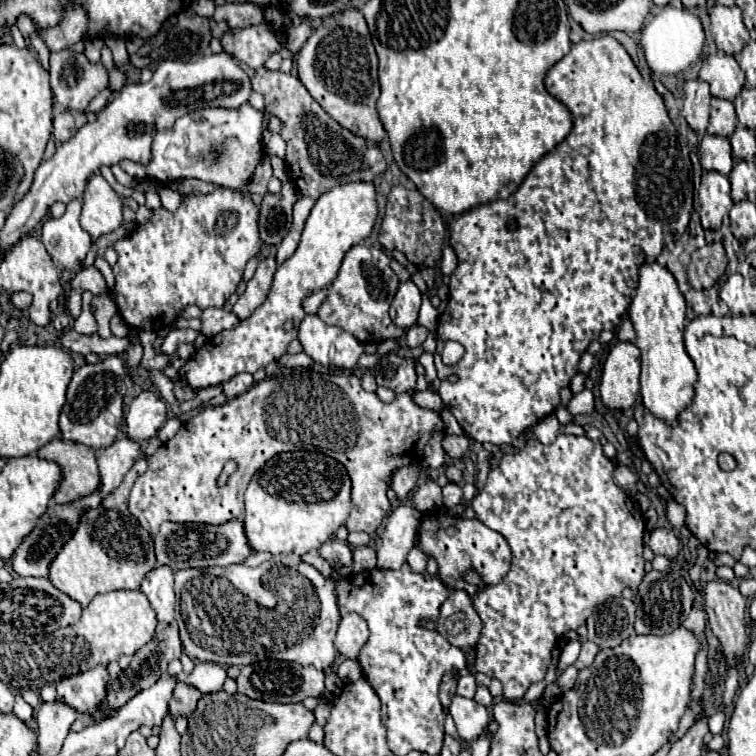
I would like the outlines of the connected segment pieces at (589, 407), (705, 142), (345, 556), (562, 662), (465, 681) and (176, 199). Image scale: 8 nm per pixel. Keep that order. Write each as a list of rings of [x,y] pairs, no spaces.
[[[585,388],[579,394],[575,394],[568,404],[568,410],[572,416],[591,414],[594,411],[594,395],[592,391]]]
[[[705,136],[699,146],[701,166],[705,170],[715,170],[721,174],[729,174],[733,168],[733,156],[731,156],[731,144],[727,138],[721,136]]]
[[[339,540],[325,542],[321,546],[321,556],[329,562],[337,562],[337,568],[353,564],[353,550],[347,546],[347,542],[339,542]]]
[[[571,642],[571,644],[567,644],[565,648],[563,648],[563,652],[561,652],[561,656],[559,656],[559,664],[557,664],[557,668],[565,668],[565,666],[569,666],[569,664],[573,664],[575,660],[577,660],[577,654],[579,654],[579,642]]]
[[[467,674],[467,676],[461,676],[461,678],[459,678],[457,694],[463,696],[463,698],[473,698],[473,696],[475,696],[475,688],[477,688],[475,678],[473,678],[471,674]]]
[[[163,188],[159,192],[159,196],[161,196],[161,204],[163,204],[165,210],[177,210],[179,204],[181,204],[181,200],[183,200],[183,196],[177,194],[177,192],[173,192],[171,188]]]

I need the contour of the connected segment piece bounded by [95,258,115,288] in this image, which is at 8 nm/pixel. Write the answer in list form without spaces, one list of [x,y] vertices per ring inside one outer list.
[[[97,258],[97,260],[95,260],[95,266],[103,272],[103,276],[105,276],[105,280],[107,280],[107,286],[113,288],[113,286],[115,286],[115,274],[113,274],[113,268],[111,268],[103,258]]]

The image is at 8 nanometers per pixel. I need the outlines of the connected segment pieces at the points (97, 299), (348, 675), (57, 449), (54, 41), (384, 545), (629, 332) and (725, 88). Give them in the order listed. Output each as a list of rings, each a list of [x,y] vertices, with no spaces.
[[[109,294],[93,296],[91,310],[93,310],[93,316],[97,318],[97,324],[99,324],[99,332],[97,334],[101,338],[109,338],[111,336],[111,332],[109,332],[109,320],[117,312],[117,304],[109,298]]]
[[[343,660],[339,664],[339,670],[337,670],[337,676],[343,680],[343,682],[357,682],[357,678],[361,678],[361,668],[355,660]]]
[[[55,438],[37,450],[37,456],[55,462],[63,472],[59,488],[55,490],[55,502],[67,504],[97,490],[99,470],[91,448]]]
[[[73,6],[65,12],[65,20],[47,32],[43,32],[45,44],[51,52],[59,52],[65,48],[71,48],[79,40],[83,40],[83,32],[87,28],[87,14],[83,8]]]
[[[399,504],[387,516],[387,524],[381,534],[381,544],[377,546],[377,568],[379,570],[397,570],[407,562],[407,554],[411,552],[411,548],[415,544],[415,532],[417,532],[415,528],[417,528],[419,520],[421,520],[421,512],[417,512],[409,504]]]
[[[625,318],[625,320],[621,322],[621,326],[619,326],[619,330],[617,330],[617,338],[623,340],[623,342],[635,342],[637,334],[635,334],[633,324],[629,322],[629,318]]]
[[[723,52],[705,58],[699,70],[699,78],[709,82],[713,96],[725,100],[733,100],[745,86],[745,74],[739,68],[737,60]]]

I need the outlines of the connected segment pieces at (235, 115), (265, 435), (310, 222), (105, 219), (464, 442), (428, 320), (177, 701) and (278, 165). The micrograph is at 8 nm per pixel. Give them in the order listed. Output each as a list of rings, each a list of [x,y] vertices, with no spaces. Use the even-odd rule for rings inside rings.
[[[243,104],[237,110],[227,108],[195,110],[179,118],[173,124],[173,128],[155,134],[149,164],[123,160],[119,166],[129,176],[153,178],[163,184],[169,184],[171,180],[199,178],[227,188],[243,188],[249,182],[255,166],[263,158],[261,120],[263,120],[261,112],[257,112],[251,104]]]
[[[303,368],[303,370],[293,370],[293,372],[289,372],[289,374],[281,374],[281,376],[273,376],[273,378],[267,378],[267,380],[263,380],[263,382],[257,382],[257,384],[253,384],[247,392],[243,392],[241,396],[229,400],[227,404],[215,406],[215,408],[205,408],[205,410],[197,412],[195,416],[191,416],[189,420],[185,420],[183,426],[177,430],[177,434],[175,434],[169,442],[165,442],[153,456],[147,458],[149,470],[147,470],[145,474],[141,474],[141,476],[135,480],[133,488],[131,488],[129,512],[139,520],[139,524],[141,524],[145,530],[149,530],[149,534],[157,534],[161,522],[165,522],[165,520],[169,520],[169,522],[181,522],[181,524],[183,524],[183,522],[195,522],[195,524],[215,524],[215,526],[225,524],[225,522],[231,522],[231,520],[237,520],[237,518],[243,516],[243,510],[245,510],[245,508],[243,508],[243,492],[245,492],[245,488],[247,488],[247,484],[249,484],[249,478],[251,478],[267,460],[271,460],[275,454],[281,454],[281,452],[309,450],[309,446],[313,446],[315,450],[321,450],[321,452],[329,454],[331,458],[335,458],[337,462],[341,462],[341,464],[345,466],[349,478],[351,478],[351,502],[353,502],[353,508],[351,508],[351,516],[347,518],[347,524],[345,524],[347,530],[349,530],[349,532],[359,532],[359,530],[361,530],[361,532],[373,534],[373,532],[379,528],[381,518],[389,514],[387,488],[389,488],[389,480],[391,480],[391,476],[393,476],[393,466],[395,466],[395,464],[397,464],[397,466],[405,466],[405,464],[413,464],[413,462],[417,462],[417,464],[423,462],[423,456],[425,456],[423,450],[425,450],[427,442],[431,440],[433,432],[441,432],[441,434],[443,434],[443,430],[445,430],[439,412],[417,406],[415,400],[413,400],[413,394],[415,394],[415,390],[413,390],[413,392],[405,392],[405,394],[397,394],[395,400],[387,404],[387,402],[381,402],[381,398],[377,398],[375,392],[363,390],[361,380],[359,380],[355,374],[323,374],[323,372],[309,370],[309,368],[307,368],[307,370],[305,370],[305,368]],[[227,460],[235,460],[235,462],[237,462],[237,472],[229,476],[229,480],[227,480],[227,484],[225,484],[223,488],[217,488],[217,486],[215,486],[215,480],[217,480],[217,476],[223,472],[223,466],[225,466]]]
[[[351,182],[321,194],[305,222],[295,254],[277,268],[267,300],[253,312],[253,316],[241,320],[235,328],[217,334],[217,366],[205,366],[205,374],[199,374],[199,390],[223,384],[239,372],[255,374],[269,362],[277,362],[283,354],[287,354],[287,346],[297,338],[297,330],[285,334],[283,322],[293,320],[295,328],[299,326],[299,322],[305,318],[303,300],[333,282],[341,268],[343,256],[371,234],[375,218],[377,202],[373,184]]]
[[[101,174],[91,176],[83,196],[81,228],[87,230],[91,238],[99,238],[103,234],[117,230],[121,224],[123,196],[119,196]]]
[[[445,434],[445,436],[443,436],[443,450],[445,450],[451,458],[461,458],[461,456],[469,450],[469,438],[467,438],[465,434],[461,434],[461,436]]]
[[[422,294],[421,310],[419,310],[417,324],[423,324],[427,328],[435,328],[437,326],[437,310],[431,306],[427,294]]]
[[[179,682],[175,692],[173,692],[173,700],[169,704],[171,708],[171,714],[173,714],[173,720],[177,720],[179,716],[183,718],[189,718],[189,714],[193,714],[193,710],[197,708],[197,702],[201,698],[201,692]]]
[[[271,156],[271,166],[273,166],[273,176],[275,176],[281,184],[289,182],[289,176],[287,176],[287,166],[285,166],[285,162],[283,162],[281,158]]]

